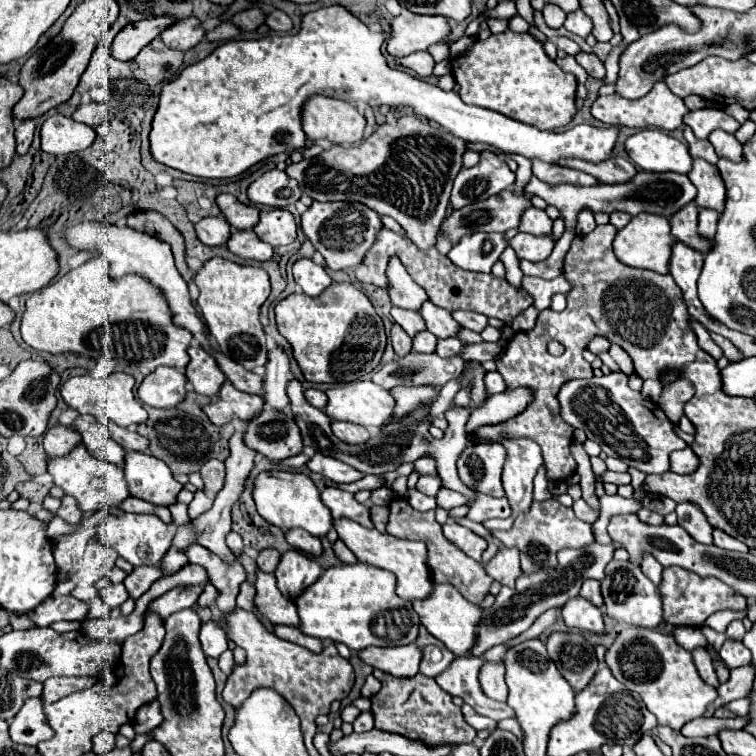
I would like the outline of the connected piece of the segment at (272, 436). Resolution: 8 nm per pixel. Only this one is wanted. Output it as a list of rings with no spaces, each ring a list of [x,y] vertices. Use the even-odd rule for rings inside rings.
[[[265,408],[247,424],[243,442],[247,448],[263,454],[269,460],[295,456],[303,448],[293,416],[287,416],[285,412],[271,412],[271,408]]]

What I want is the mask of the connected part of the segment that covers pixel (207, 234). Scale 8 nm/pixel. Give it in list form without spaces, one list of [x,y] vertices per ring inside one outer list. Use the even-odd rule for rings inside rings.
[[[203,218],[195,224],[195,230],[205,246],[223,246],[231,238],[231,226],[223,218]]]

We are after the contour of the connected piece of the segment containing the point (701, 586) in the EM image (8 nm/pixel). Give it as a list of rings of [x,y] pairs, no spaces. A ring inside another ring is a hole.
[[[671,566],[663,570],[663,582],[659,584],[659,594],[663,600],[663,620],[673,626],[701,626],[711,614],[719,610],[741,612],[747,604],[741,594],[735,594],[733,588],[721,580],[705,580],[701,576],[689,576],[687,570]]]

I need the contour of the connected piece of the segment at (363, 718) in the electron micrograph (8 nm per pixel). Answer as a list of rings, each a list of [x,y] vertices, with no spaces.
[[[361,712],[361,714],[357,716],[357,720],[353,722],[355,732],[367,732],[367,730],[371,730],[371,726],[373,726],[373,716],[371,716],[371,712]]]

